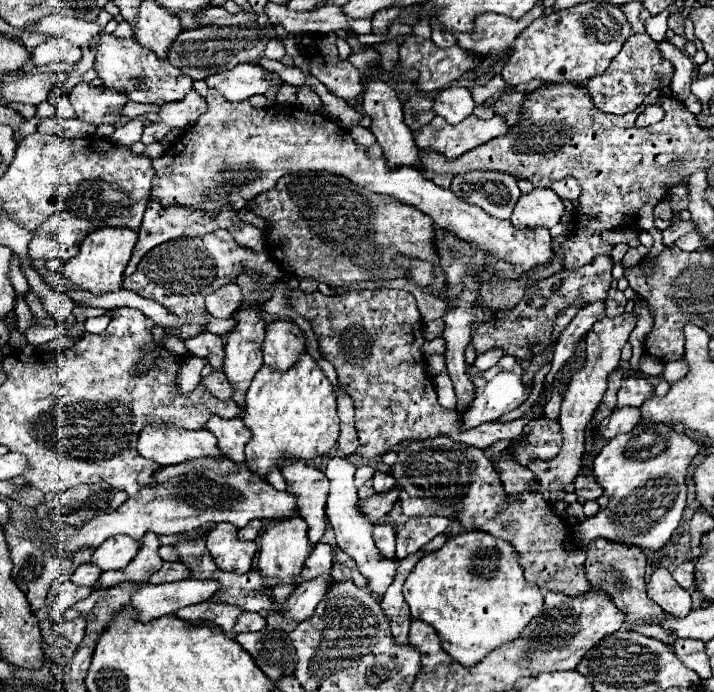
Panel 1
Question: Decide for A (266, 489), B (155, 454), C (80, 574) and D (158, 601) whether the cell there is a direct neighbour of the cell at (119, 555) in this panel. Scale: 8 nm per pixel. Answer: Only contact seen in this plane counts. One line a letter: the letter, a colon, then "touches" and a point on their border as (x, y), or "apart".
A: touches (117, 535)
B: apart
C: touches (97, 566)
D: apart

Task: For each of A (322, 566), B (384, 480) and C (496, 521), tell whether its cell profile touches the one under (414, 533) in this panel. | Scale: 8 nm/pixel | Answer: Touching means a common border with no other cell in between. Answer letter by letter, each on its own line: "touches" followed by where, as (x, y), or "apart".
A: apart
B: apart
C: touches (432, 515)

